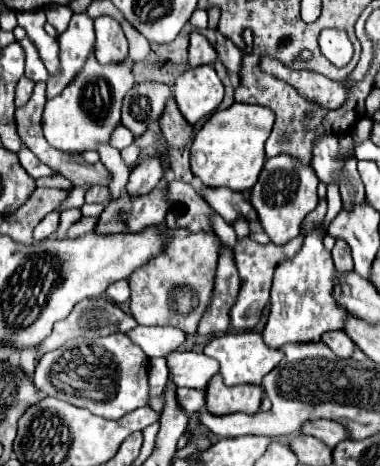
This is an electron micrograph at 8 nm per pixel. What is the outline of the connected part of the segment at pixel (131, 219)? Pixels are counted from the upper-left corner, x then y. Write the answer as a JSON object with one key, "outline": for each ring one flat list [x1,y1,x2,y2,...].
{"outline":[[157,131,157,157,163,159,163,179,157,189,143,197,121,197,111,201,99,217,97,231,101,233,137,233,149,225,163,223,167,213,167,199,163,199,163,187,169,183,169,147,161,131]]}

